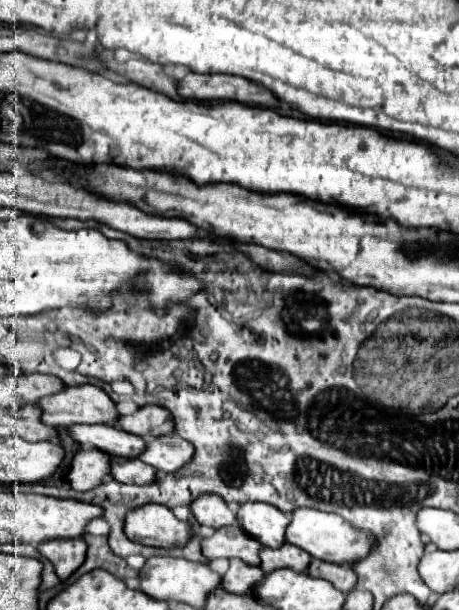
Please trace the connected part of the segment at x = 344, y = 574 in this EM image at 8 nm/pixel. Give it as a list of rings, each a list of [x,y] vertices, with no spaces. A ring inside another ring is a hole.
[[[312,559],[310,567],[308,567],[308,575],[330,581],[342,593],[350,593],[358,581],[358,577],[350,565],[336,565],[336,563],[326,563],[326,561],[318,561],[318,559]]]

